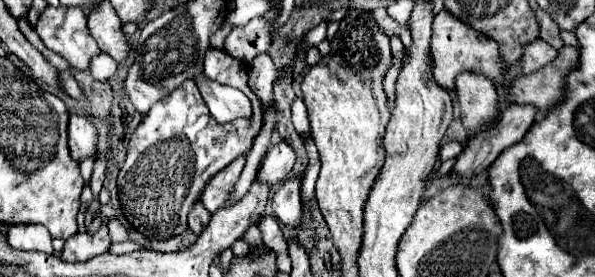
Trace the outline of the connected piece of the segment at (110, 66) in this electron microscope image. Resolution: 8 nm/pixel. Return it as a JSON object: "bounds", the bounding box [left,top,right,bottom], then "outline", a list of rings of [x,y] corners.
{"bounds":[90,54,118,82],"outline":[[[98,54],[92,58],[90,62],[90,74],[98,80],[98,82],[108,82],[112,78],[112,74],[116,72],[118,64],[114,58],[110,56],[104,56],[104,54]]]}

